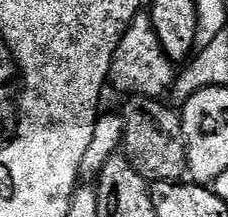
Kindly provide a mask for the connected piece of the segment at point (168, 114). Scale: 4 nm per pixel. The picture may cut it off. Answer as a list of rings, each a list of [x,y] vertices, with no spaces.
[[[144,95],[130,96],[130,105],[119,113],[122,127],[120,152],[131,163],[131,167],[146,182],[180,182],[186,176],[185,144],[181,142],[181,122],[160,100]]]

